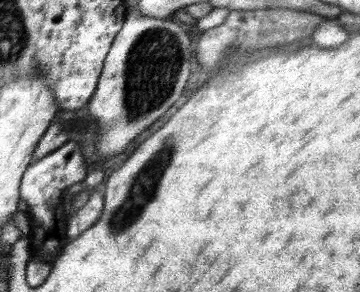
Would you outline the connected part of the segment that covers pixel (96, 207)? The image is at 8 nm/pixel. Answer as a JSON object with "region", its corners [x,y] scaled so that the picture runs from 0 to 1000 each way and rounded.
{"region":[[[281,644],[264,647],[250,664],[247,685],[217,712],[206,733],[186,750],[183,798],[189,801],[192,825],[211,822],[228,795],[236,795],[250,774],[278,747],[283,733],[289,688],[289,664]]]}

